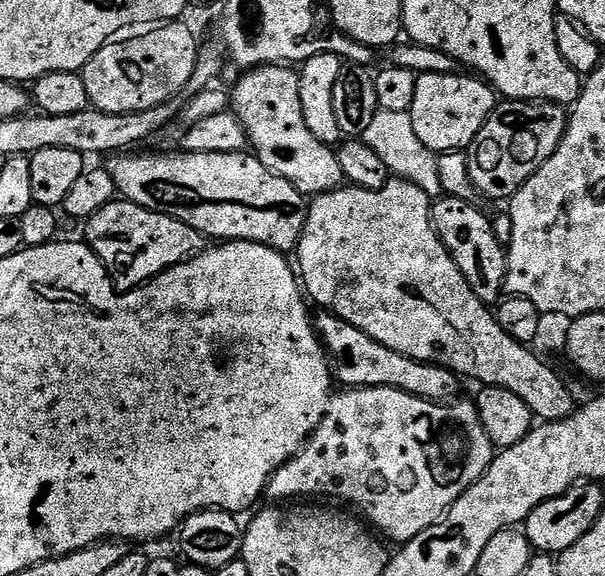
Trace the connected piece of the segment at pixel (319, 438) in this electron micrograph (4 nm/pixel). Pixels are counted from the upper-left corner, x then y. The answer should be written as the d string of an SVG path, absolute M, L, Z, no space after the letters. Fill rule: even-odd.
M348 387L340 392L333 396L322 423L312 432L303 449L286 462L281 469L277 469L274 476L268 480L266 493L269 498L272 496L276 500L273 502L287 502L284 501L287 497L341 497L344 501L353 501L381 529L379 532L389 542L392 540L397 541L396 543L403 543L422 535L422 531L426 531L431 525L436 524L447 513L449 507L490 467L494 456L494 446L490 435L486 433L486 427L482 425L482 419L475 404L471 400L460 401L461 399L456 399L451 403L427 401L421 397L410 395L406 391L398 391L390 387L370 387L369 389Z

